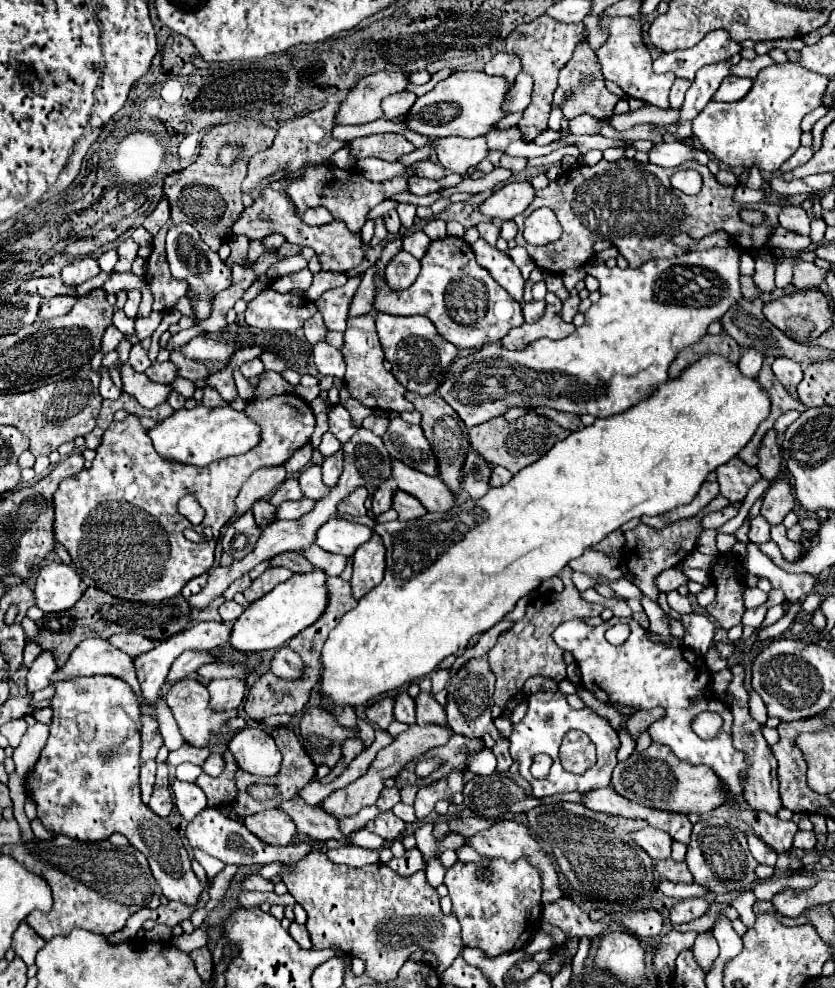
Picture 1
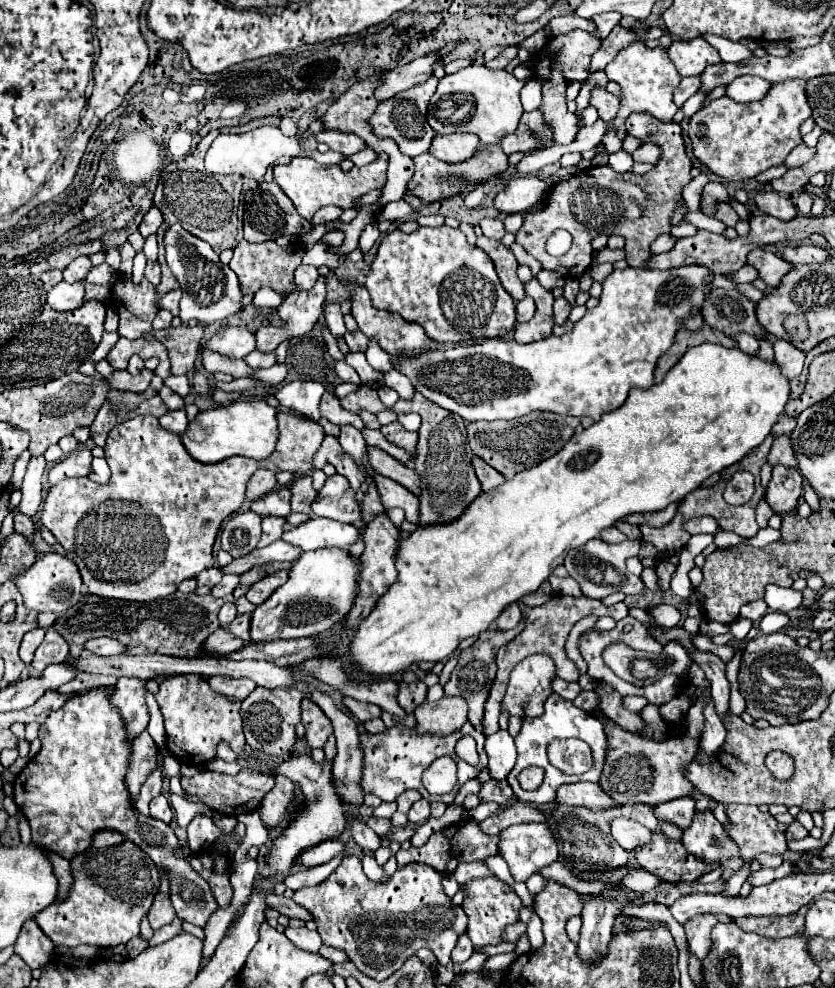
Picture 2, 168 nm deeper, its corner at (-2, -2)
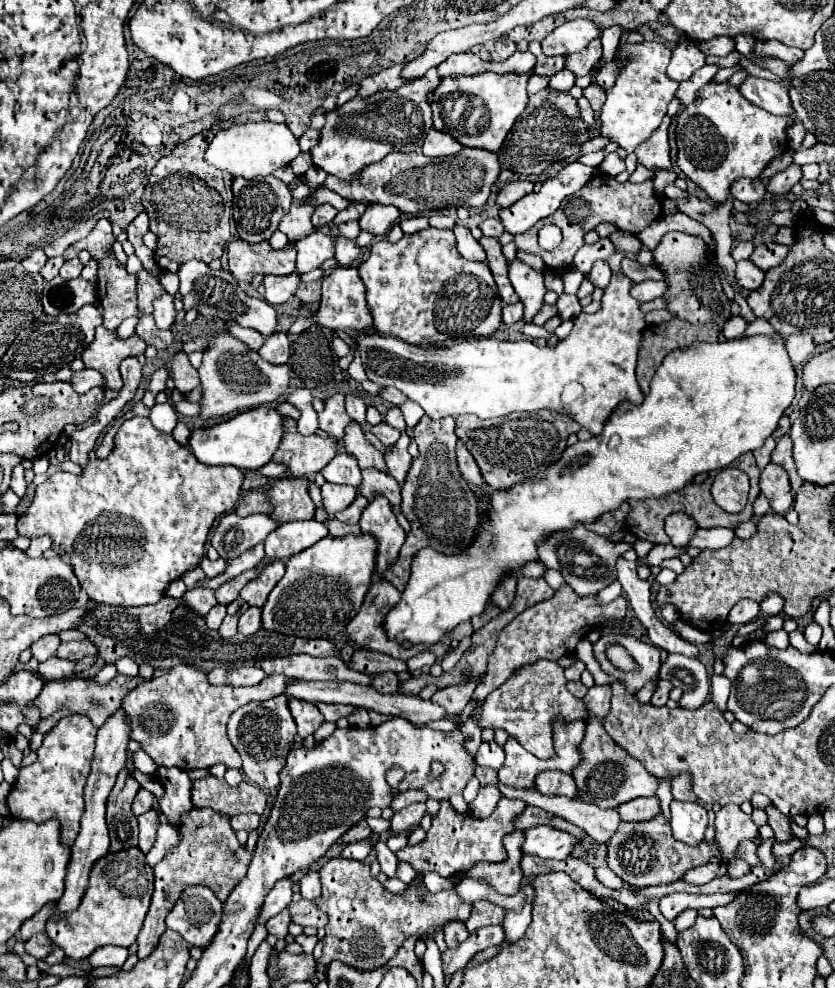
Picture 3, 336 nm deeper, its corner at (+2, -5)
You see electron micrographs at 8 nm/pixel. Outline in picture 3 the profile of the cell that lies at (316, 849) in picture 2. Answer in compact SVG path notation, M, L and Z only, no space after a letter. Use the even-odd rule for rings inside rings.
M372 836L372 838L368 838L368 840L362 840L362 842L354 842L354 844L344 846L340 856L352 858L352 860L366 860L366 858L372 854L372 850L374 850L376 844L378 844L378 838Z

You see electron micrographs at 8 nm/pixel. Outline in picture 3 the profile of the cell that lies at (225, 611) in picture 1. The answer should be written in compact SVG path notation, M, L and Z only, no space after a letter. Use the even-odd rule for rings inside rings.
M216 604L216 606L206 614L206 626L212 628L212 630L218 630L220 624L222 624L222 620L224 620L224 616L226 616L226 606Z

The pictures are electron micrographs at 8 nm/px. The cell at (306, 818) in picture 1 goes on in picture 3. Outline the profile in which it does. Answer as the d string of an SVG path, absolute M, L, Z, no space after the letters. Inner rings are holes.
M281 694L266 702L250 702L238 708L230 716L226 730L236 752L242 756L242 772L246 774L246 778L260 788L278 788L280 770L296 738L296 724L288 710L287 695Z

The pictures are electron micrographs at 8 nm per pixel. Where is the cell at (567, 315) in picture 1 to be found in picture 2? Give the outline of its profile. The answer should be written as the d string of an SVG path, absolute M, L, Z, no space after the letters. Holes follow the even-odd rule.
M566 297L556 299L556 303L554 303L554 321L556 321L556 325L564 325L568 321L570 309L572 309L572 305L568 303Z

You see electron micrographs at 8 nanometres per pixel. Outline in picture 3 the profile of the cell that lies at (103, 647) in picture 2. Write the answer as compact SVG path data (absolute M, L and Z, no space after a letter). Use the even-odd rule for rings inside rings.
M82 640L82 642L62 642L58 646L58 650L56 650L56 656L58 658L72 660L72 662L78 662L84 656L96 656L96 654L98 654L98 650L96 650L96 646L90 640Z

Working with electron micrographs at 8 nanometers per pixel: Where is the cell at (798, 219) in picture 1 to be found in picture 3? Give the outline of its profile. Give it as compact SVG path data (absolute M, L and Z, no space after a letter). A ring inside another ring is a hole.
M738 178L732 182L730 192L736 200L742 200L746 204L752 202L760 202L762 196L766 194L766 188L762 184L762 180L750 180L750 178Z

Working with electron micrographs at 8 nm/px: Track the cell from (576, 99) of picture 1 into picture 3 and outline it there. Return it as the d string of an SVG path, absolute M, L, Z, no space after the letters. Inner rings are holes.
M592 84L592 86L584 88L584 96L588 98L588 102L592 104L594 112L598 114L598 112L602 110L602 104L604 104L604 100L606 100L606 92L604 92L604 90L602 90L598 84Z

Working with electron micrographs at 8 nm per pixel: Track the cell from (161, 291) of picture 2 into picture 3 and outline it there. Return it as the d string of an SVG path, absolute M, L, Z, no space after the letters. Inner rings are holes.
M266 110L266 112L246 112L242 116L236 116L232 120L224 120L214 124L210 130L204 130L192 138L188 138L186 142L180 142L170 154L162 156L158 160L158 164L152 168L150 176L148 176L148 184L144 188L142 194L142 206L150 218L150 230L158 234L158 246L154 250L154 258L156 264L162 270L172 270L170 266L174 264L176 268L188 260L202 260L202 262L212 262L216 258L222 256L224 246L230 240L230 218L232 218L232 196L228 194L228 190L224 188L222 182L222 172L210 164L204 162L204 152L210 144L210 140L214 138L214 134L224 126L224 124L232 124L232 122L260 122L260 120L274 120L274 122L284 122L284 114L280 110Z

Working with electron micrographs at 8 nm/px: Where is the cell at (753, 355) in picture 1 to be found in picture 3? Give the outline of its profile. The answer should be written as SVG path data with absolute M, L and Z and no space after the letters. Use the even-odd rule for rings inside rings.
M734 314L734 316L730 316L730 318L726 320L726 324L724 324L724 328L722 328L722 334L726 336L726 340L734 340L734 338L744 336L746 326L748 326L746 320L744 320L742 316Z

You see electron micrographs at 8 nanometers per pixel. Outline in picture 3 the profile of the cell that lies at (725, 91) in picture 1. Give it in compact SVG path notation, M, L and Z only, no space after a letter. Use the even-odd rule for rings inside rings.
M748 76L744 80L744 84L740 86L740 92L742 92L742 96L746 96L746 100L750 100L752 104L760 106L762 110L766 110L766 112L770 112L774 116L790 116L790 114L794 114L794 110L790 106L788 88L778 84L778 82Z

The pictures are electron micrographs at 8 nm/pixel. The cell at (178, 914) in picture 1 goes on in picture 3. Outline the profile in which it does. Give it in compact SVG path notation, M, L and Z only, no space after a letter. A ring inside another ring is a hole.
M192 808L190 812L182 814L176 830L180 834L178 844L172 846L164 854L164 858L154 866L152 904L136 940L138 960L144 960L146 956L150 956L152 950L158 946L158 940L166 930L164 918L174 908L176 900L182 896L186 886L208 886L224 902L230 896L234 884L242 880L250 864L252 854L246 850L244 844L238 842L236 832L230 826L230 816L226 814L212 812L210 808Z

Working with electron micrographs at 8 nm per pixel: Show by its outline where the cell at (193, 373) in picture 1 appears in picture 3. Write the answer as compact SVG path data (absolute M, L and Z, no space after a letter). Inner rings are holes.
M98 326L94 342L86 346L80 358L86 368L94 368L102 374L104 388L118 390L120 386L118 364L122 362L122 358L136 356L144 350L146 350L146 342L138 334L132 334L128 338L118 338L116 330L106 330L104 326Z

